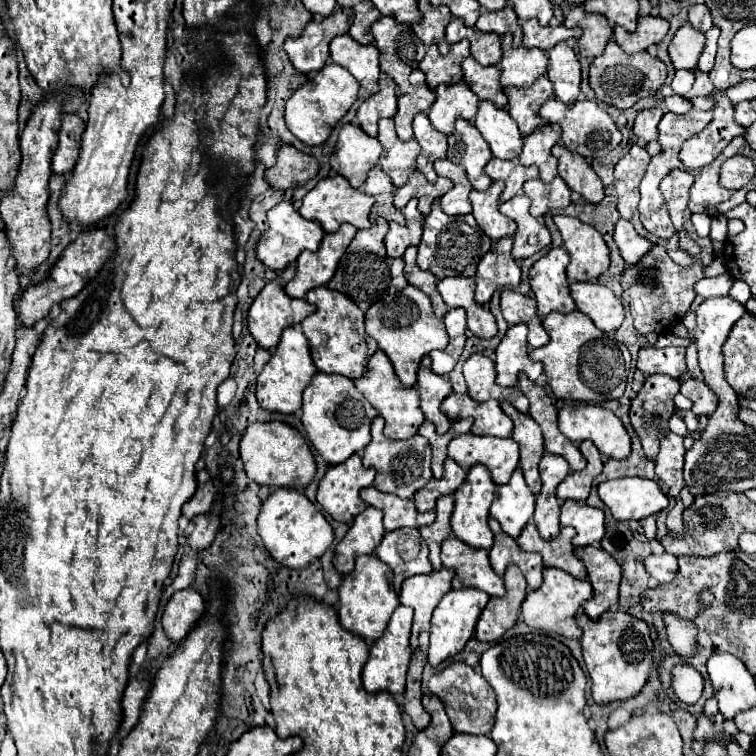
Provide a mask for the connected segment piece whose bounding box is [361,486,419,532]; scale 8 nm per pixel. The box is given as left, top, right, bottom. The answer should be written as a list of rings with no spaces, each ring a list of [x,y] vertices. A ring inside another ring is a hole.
[[[373,486],[363,488],[361,498],[369,506],[383,510],[383,514],[385,514],[383,524],[385,524],[387,532],[405,527],[417,528],[417,514],[419,514],[419,511],[415,508],[413,500],[401,500],[395,494],[383,494]]]

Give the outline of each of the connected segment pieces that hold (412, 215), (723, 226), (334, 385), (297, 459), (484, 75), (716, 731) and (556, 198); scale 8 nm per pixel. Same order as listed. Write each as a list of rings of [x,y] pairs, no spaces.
[[[413,198],[405,208],[405,224],[395,224],[389,222],[389,232],[385,236],[385,246],[387,246],[387,254],[391,258],[401,258],[403,252],[407,250],[407,246],[417,246],[421,242],[421,234],[423,234],[423,216],[417,210],[417,198]]]
[[[713,216],[711,238],[713,240],[725,240],[725,236],[727,236],[727,218],[725,216]]]
[[[317,372],[311,384],[305,388],[301,410],[303,410],[301,422],[305,426],[311,444],[329,464],[345,462],[349,456],[363,450],[371,440],[369,434],[371,420],[377,416],[377,410],[373,410],[373,406],[365,402],[363,394],[355,388],[353,380],[339,374],[323,374],[323,372]]]
[[[283,422],[251,424],[241,440],[241,460],[247,476],[259,486],[269,486],[271,490],[293,488],[305,492],[315,476],[315,460],[307,442],[293,426]]]
[[[465,58],[461,64],[461,70],[463,70],[463,80],[479,96],[479,100],[491,100],[497,108],[507,106],[507,98],[499,84],[497,66],[481,66],[473,58]]]
[[[715,714],[711,718],[707,716],[699,716],[697,720],[697,728],[695,728],[695,740],[735,740],[731,734],[723,732],[723,722],[725,718],[721,714]]]
[[[559,176],[551,184],[533,178],[523,184],[523,192],[531,198],[531,214],[543,216],[553,208],[567,208],[571,202],[571,188]]]

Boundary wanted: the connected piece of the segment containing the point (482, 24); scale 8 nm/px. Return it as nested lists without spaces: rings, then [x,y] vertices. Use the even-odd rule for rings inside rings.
[[[505,6],[497,12],[489,12],[483,10],[483,14],[477,20],[477,29],[481,32],[497,32],[499,36],[511,32],[515,38],[513,46],[521,46],[521,26],[519,26],[519,18],[515,16],[511,6]]]

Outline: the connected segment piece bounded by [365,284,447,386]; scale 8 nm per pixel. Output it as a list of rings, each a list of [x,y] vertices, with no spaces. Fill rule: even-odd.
[[[411,284],[405,286],[391,304],[375,302],[365,312],[365,330],[371,338],[377,340],[379,348],[387,354],[403,386],[415,386],[417,368],[425,354],[447,346],[447,330],[445,330],[443,320],[439,320],[433,314],[429,296]]]

